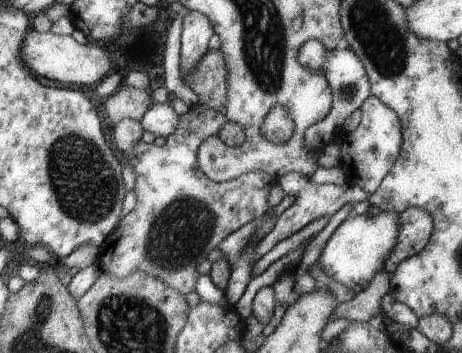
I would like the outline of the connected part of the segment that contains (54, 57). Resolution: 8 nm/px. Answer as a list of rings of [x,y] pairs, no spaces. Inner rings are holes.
[[[33,29],[24,35],[22,55],[23,64],[36,77],[46,77],[52,81],[68,83],[68,85],[82,85],[97,83],[110,69],[110,57],[106,48],[98,43],[81,44],[73,37],[56,35],[54,32],[39,32]]]

